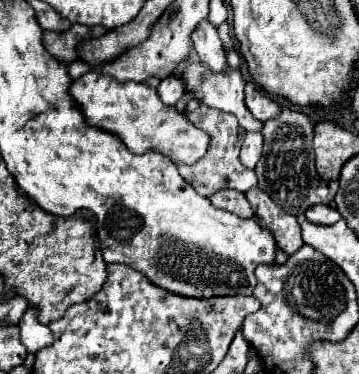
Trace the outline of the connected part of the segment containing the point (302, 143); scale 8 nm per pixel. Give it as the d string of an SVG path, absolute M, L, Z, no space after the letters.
M282 109L280 119L264 123L262 129L264 153L254 169L258 175L258 187L266 191L272 197L272 201L290 215L300 215L308 207L318 203L330 203L338 191L336 181L326 183L316 175L312 133L314 125L310 123L308 115L294 109Z

